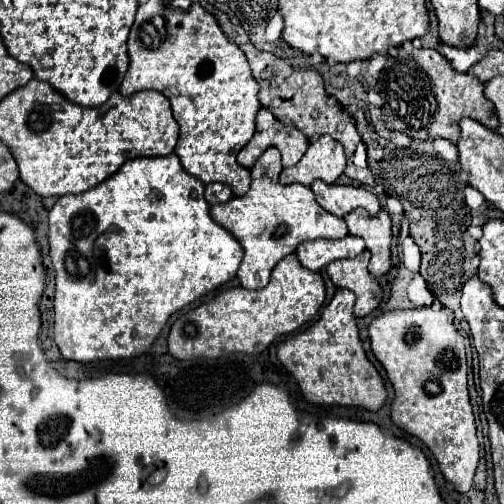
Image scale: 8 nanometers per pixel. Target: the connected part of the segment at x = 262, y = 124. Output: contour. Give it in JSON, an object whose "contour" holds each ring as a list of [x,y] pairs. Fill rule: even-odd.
{"contour":[[[262,107],[256,115],[256,133],[238,153],[238,163],[250,169],[268,147],[280,149],[284,167],[294,167],[308,149],[308,137],[292,125],[282,125],[268,109]]]}

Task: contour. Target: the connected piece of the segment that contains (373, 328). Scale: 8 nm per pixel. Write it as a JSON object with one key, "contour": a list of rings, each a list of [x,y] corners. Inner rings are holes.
{"contour":[[[438,301],[422,309],[386,311],[370,323],[368,331],[372,353],[394,385],[396,397],[390,409],[392,421],[406,433],[424,441],[434,453],[446,481],[454,483],[460,493],[470,491],[480,459],[480,447],[468,399],[464,337]]]}

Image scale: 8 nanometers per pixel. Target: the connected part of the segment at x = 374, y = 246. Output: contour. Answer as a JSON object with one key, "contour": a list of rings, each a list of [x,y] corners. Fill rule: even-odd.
{"contour":[[[354,209],[344,217],[348,231],[366,241],[366,249],[372,253],[368,271],[374,277],[382,277],[390,271],[390,241],[392,241],[392,219],[386,211],[368,215],[364,209]]]}

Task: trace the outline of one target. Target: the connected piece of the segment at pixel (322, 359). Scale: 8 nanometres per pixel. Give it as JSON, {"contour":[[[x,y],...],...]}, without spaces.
{"contour":[[[338,289],[312,327],[278,345],[278,359],[298,381],[306,401],[316,405],[344,405],[378,411],[386,401],[386,387],[378,369],[364,353],[356,317],[352,313],[354,301],[356,295],[352,291]]]}

